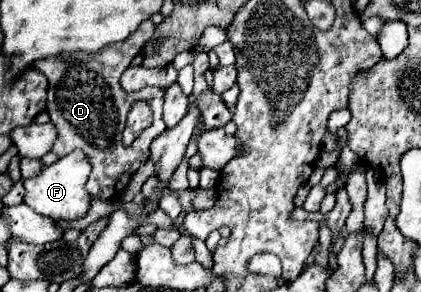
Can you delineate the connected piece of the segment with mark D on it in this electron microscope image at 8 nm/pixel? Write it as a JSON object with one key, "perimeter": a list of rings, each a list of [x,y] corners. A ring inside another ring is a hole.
{"perimeter":[[[145,20],[139,24],[137,32],[133,32],[127,40],[119,44],[107,46],[107,50],[99,50],[97,54],[87,54],[87,52],[63,52],[59,56],[43,58],[35,62],[35,68],[43,72],[49,80],[49,90],[47,90],[47,112],[51,116],[53,126],[57,128],[57,138],[53,142],[51,152],[57,156],[65,156],[67,152],[81,148],[89,160],[91,160],[91,174],[87,180],[87,192],[91,198],[115,198],[123,192],[123,188],[129,184],[131,176],[137,172],[141,164],[147,162],[149,158],[149,144],[151,140],[163,132],[167,126],[161,120],[161,106],[163,106],[163,90],[161,88],[143,88],[137,94],[135,92],[125,92],[119,84],[119,78],[123,70],[131,64],[135,52],[143,48],[153,38],[155,24],[151,20]],[[145,98],[151,104],[153,110],[153,124],[143,130],[131,146],[121,144],[121,132],[125,126],[127,112],[135,100]]]}

